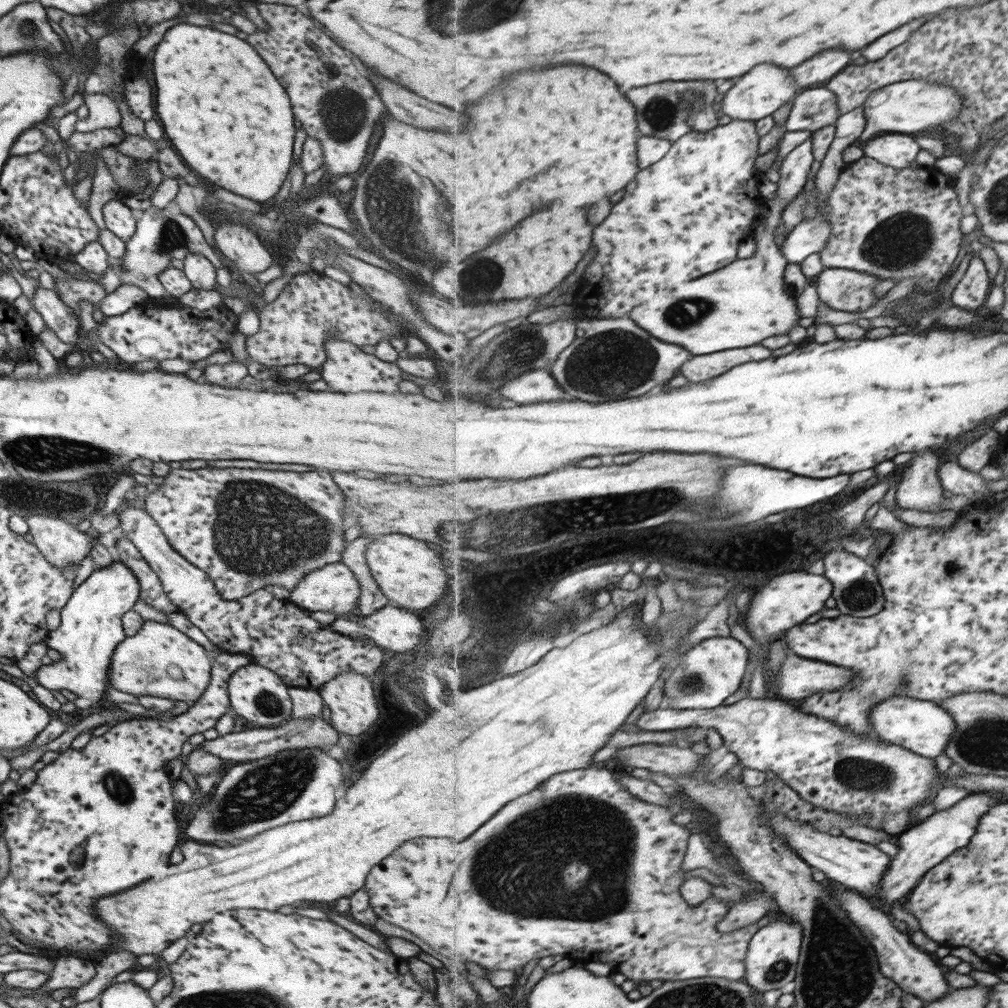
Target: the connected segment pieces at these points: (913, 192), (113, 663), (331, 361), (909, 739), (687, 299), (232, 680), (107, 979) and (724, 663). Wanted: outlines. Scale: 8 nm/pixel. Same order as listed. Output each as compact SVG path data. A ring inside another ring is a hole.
M861 157L858 161L849 165L841 174L839 180L835 183L834 189L827 198L827 220L831 223L832 233L830 234L826 247L820 252L822 263L826 268L846 268L857 272L871 273L882 279L892 278L898 284L903 278L915 277L915 291L933 292L938 289L943 280L949 276L951 264L955 262L955 258L961 254L961 243L963 242L963 232L961 232L961 218L966 214L965 208L961 208L959 204L959 196L954 188L955 178L951 178L939 171L936 166L929 168L920 166L917 170L907 167L905 169L892 168L890 165L882 164L871 157Z
M145 620L141 624L141 628L137 630L134 636L126 637L119 645L115 646L111 661L109 661L107 671L107 683L109 687L135 697L137 696L155 696L166 698L169 700L181 700L188 704L193 704L201 695L204 694L209 683L211 657L206 651L195 644L193 640L189 640L183 632L175 630L169 624L159 624L153 620ZM177 666L181 670L179 676L173 676L167 672L167 668Z
M341 339L325 341L324 361L321 365L322 378L333 392L384 392L397 391L397 384L401 379L401 371L394 362L383 362L373 354L367 354L350 342Z
M905 695L892 696L877 703L870 712L870 724L876 734L888 743L898 744L919 756L934 759L947 752L951 737L956 735L954 716L933 701L921 700Z
M810 136L784 158L780 166L777 198L767 199L761 216L754 224L751 236L757 245L754 255L738 258L699 280L659 292L655 298L631 309L628 316L655 338L681 345L690 350L693 356L759 345L770 336L789 334L791 328L799 326L802 316L798 311L798 297L783 280L789 262L775 238L783 210L807 184L811 164L815 162L813 146L815 141Z
M249 662L240 666L230 675L226 692L230 708L235 714L249 722L259 725L279 725L287 721L291 714L292 704L287 694L288 687L279 680L271 669Z
M107 952L94 962L94 975L88 983L83 984L71 992L73 1003L87 1002L96 996L100 996L102 990L113 982L112 978L120 972L129 969L139 969L135 963L135 956L132 952Z
M713 637L701 641L699 646L692 646L683 658L685 662L680 662L672 671L670 682L665 684L665 696L671 700L675 709L692 709L692 708L717 708L721 706L733 692L737 692L742 687L743 678L747 676L746 672L750 665L750 650L741 641L734 637Z

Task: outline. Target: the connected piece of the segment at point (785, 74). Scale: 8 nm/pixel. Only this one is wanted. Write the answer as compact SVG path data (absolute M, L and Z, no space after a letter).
M761 64L759 68L753 68L743 80L738 80L724 94L721 110L731 120L761 120L761 118L777 112L791 98L796 98L797 92L799 92L799 86L789 68L783 70L779 66Z

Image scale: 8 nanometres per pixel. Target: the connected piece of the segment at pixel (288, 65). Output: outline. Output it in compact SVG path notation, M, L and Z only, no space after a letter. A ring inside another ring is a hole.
M259 3L256 6L259 16L267 23L267 29L249 34L247 42L259 52L263 62L271 68L273 76L283 84L283 88L289 94L293 116L301 122L305 134L309 137L317 137L321 152L323 152L322 164L325 166L325 174L331 176L343 176L358 170L367 154L367 144L375 122L386 112L385 105L381 102L374 86L366 76L361 76L361 70L357 70L358 64L343 48L339 48L333 38L329 38L317 24L305 14L301 8L277 3Z

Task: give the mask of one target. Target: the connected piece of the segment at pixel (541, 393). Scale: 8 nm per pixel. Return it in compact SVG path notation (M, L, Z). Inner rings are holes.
M532 370L501 383L501 394L519 404L571 398L548 370Z

